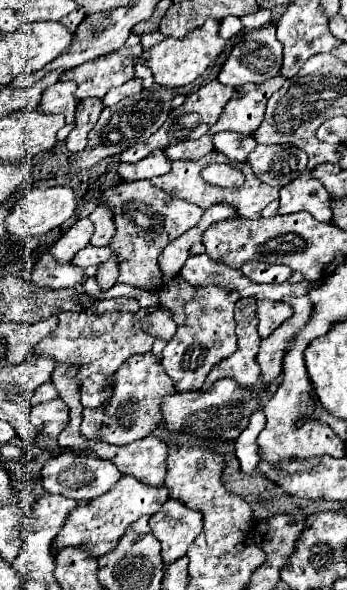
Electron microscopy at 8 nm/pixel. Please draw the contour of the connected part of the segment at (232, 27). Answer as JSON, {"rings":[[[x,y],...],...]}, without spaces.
{"rings":[[[225,16],[221,18],[221,26],[219,26],[219,34],[223,38],[233,38],[237,36],[239,32],[243,32],[243,24],[237,16]]]}

